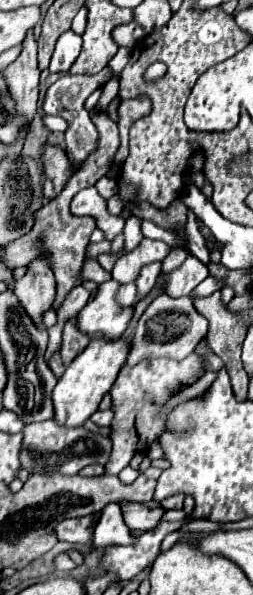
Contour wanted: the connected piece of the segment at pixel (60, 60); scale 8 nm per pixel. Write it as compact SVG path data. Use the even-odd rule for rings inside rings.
M66 31L64 35L60 35L60 39L56 41L54 55L50 59L50 67L48 67L50 73L66 73L70 65L76 61L80 49L82 49L80 35L76 35L74 31Z

